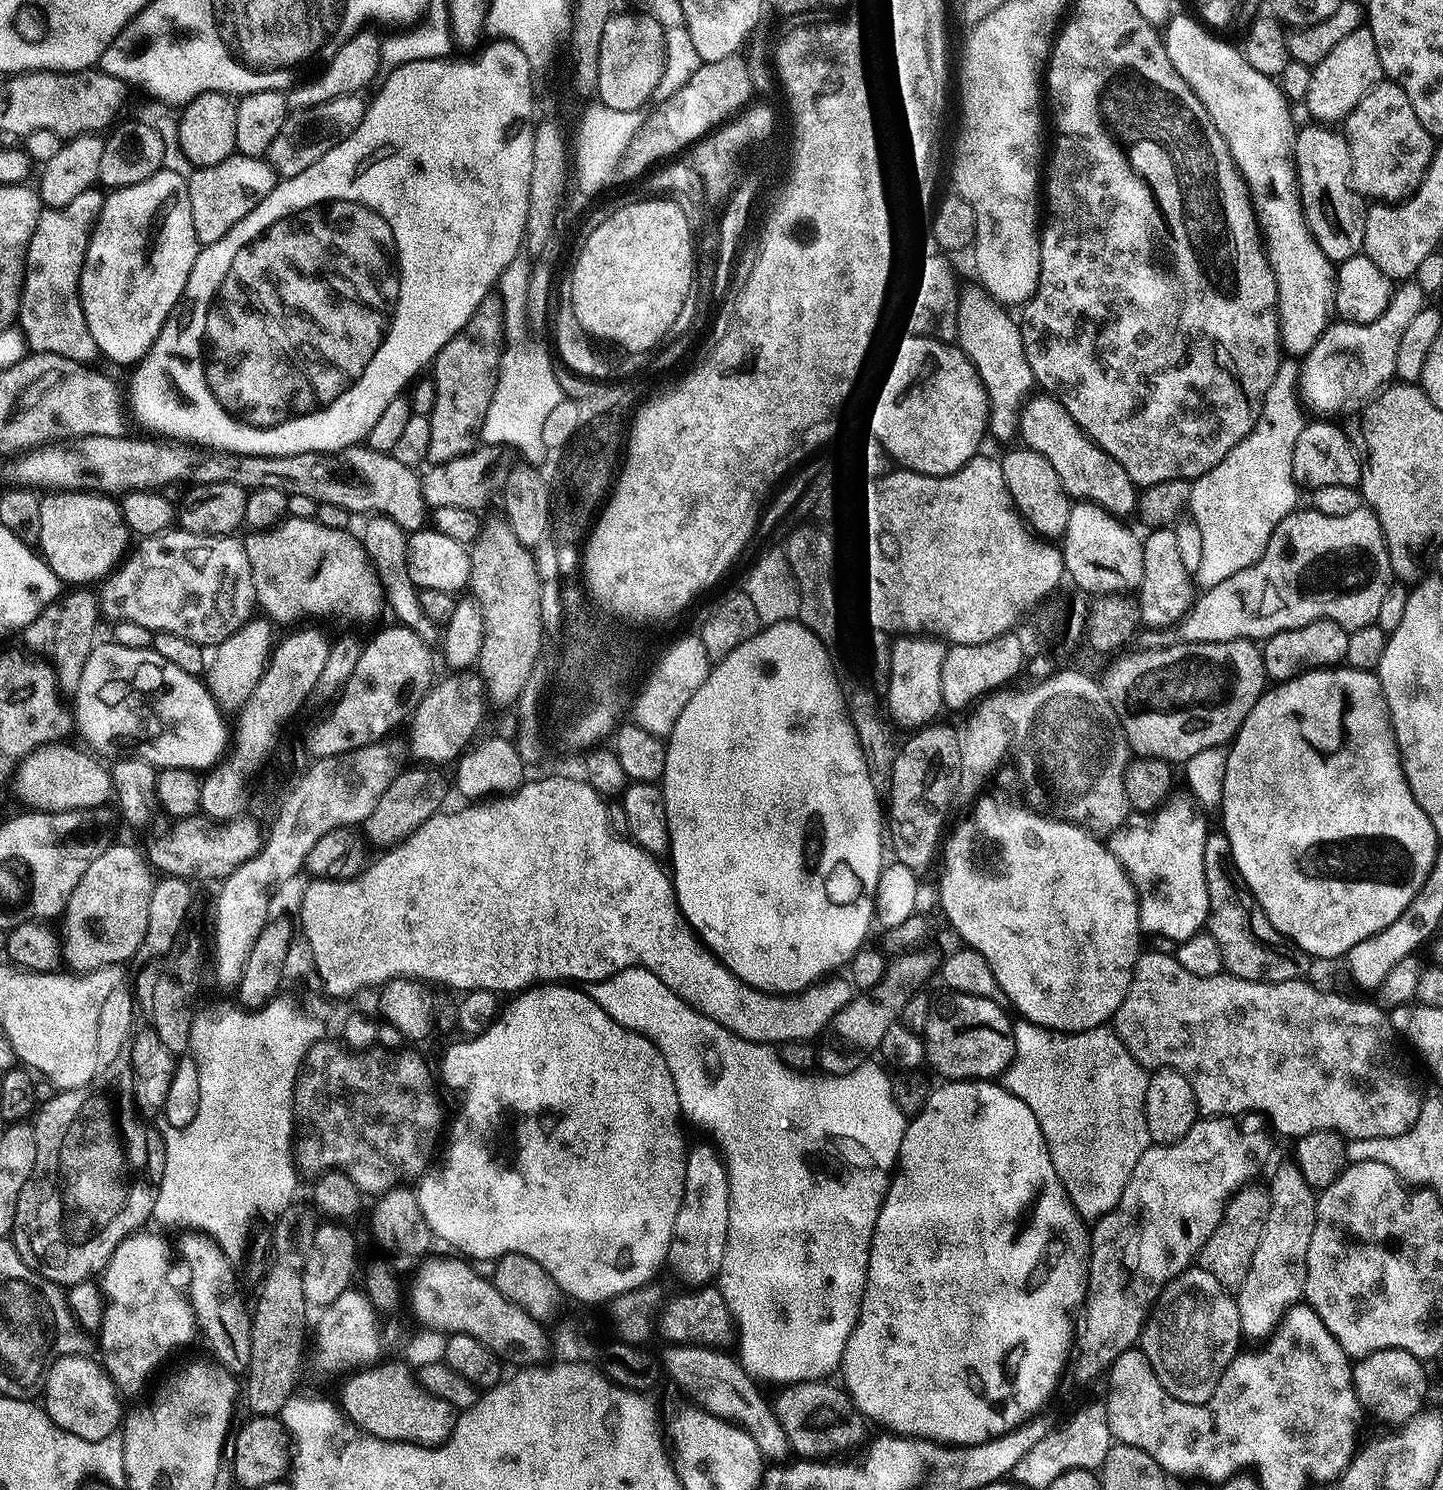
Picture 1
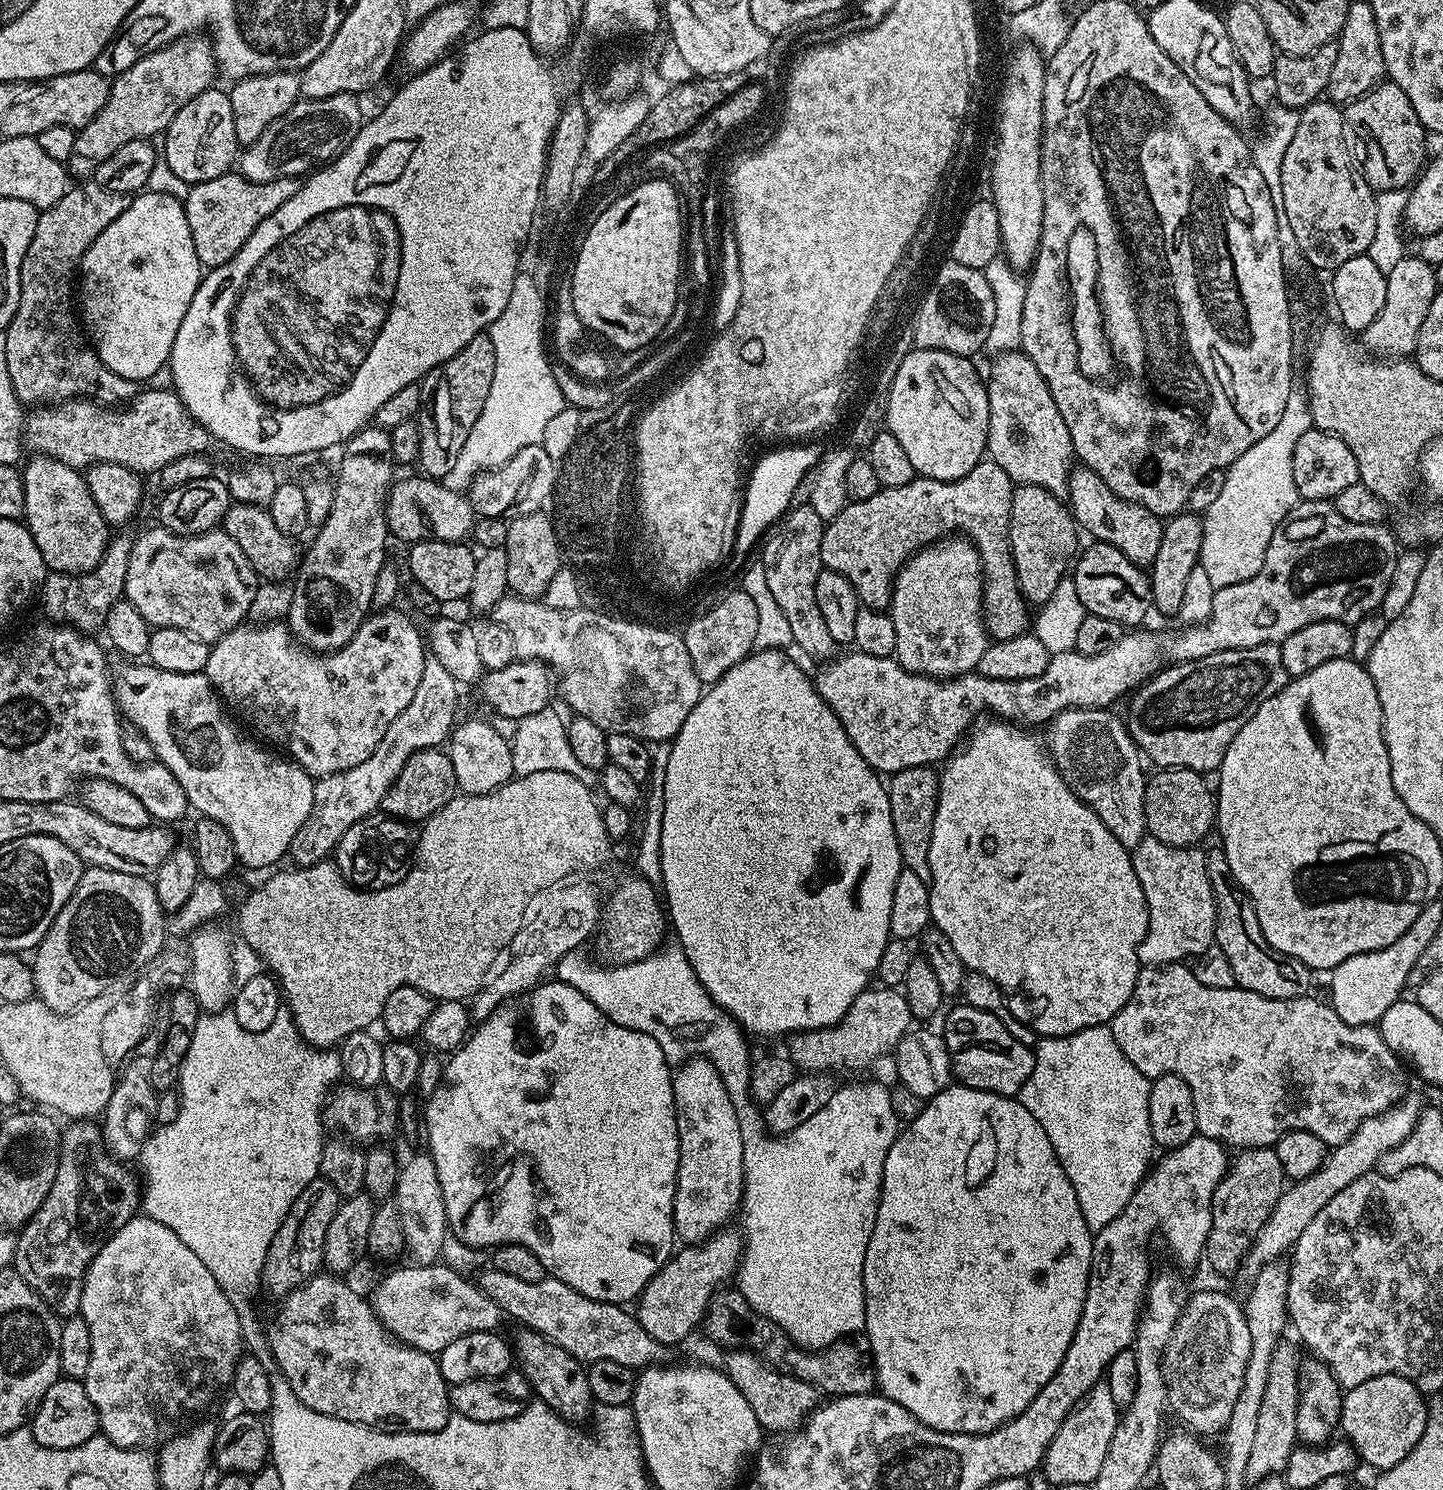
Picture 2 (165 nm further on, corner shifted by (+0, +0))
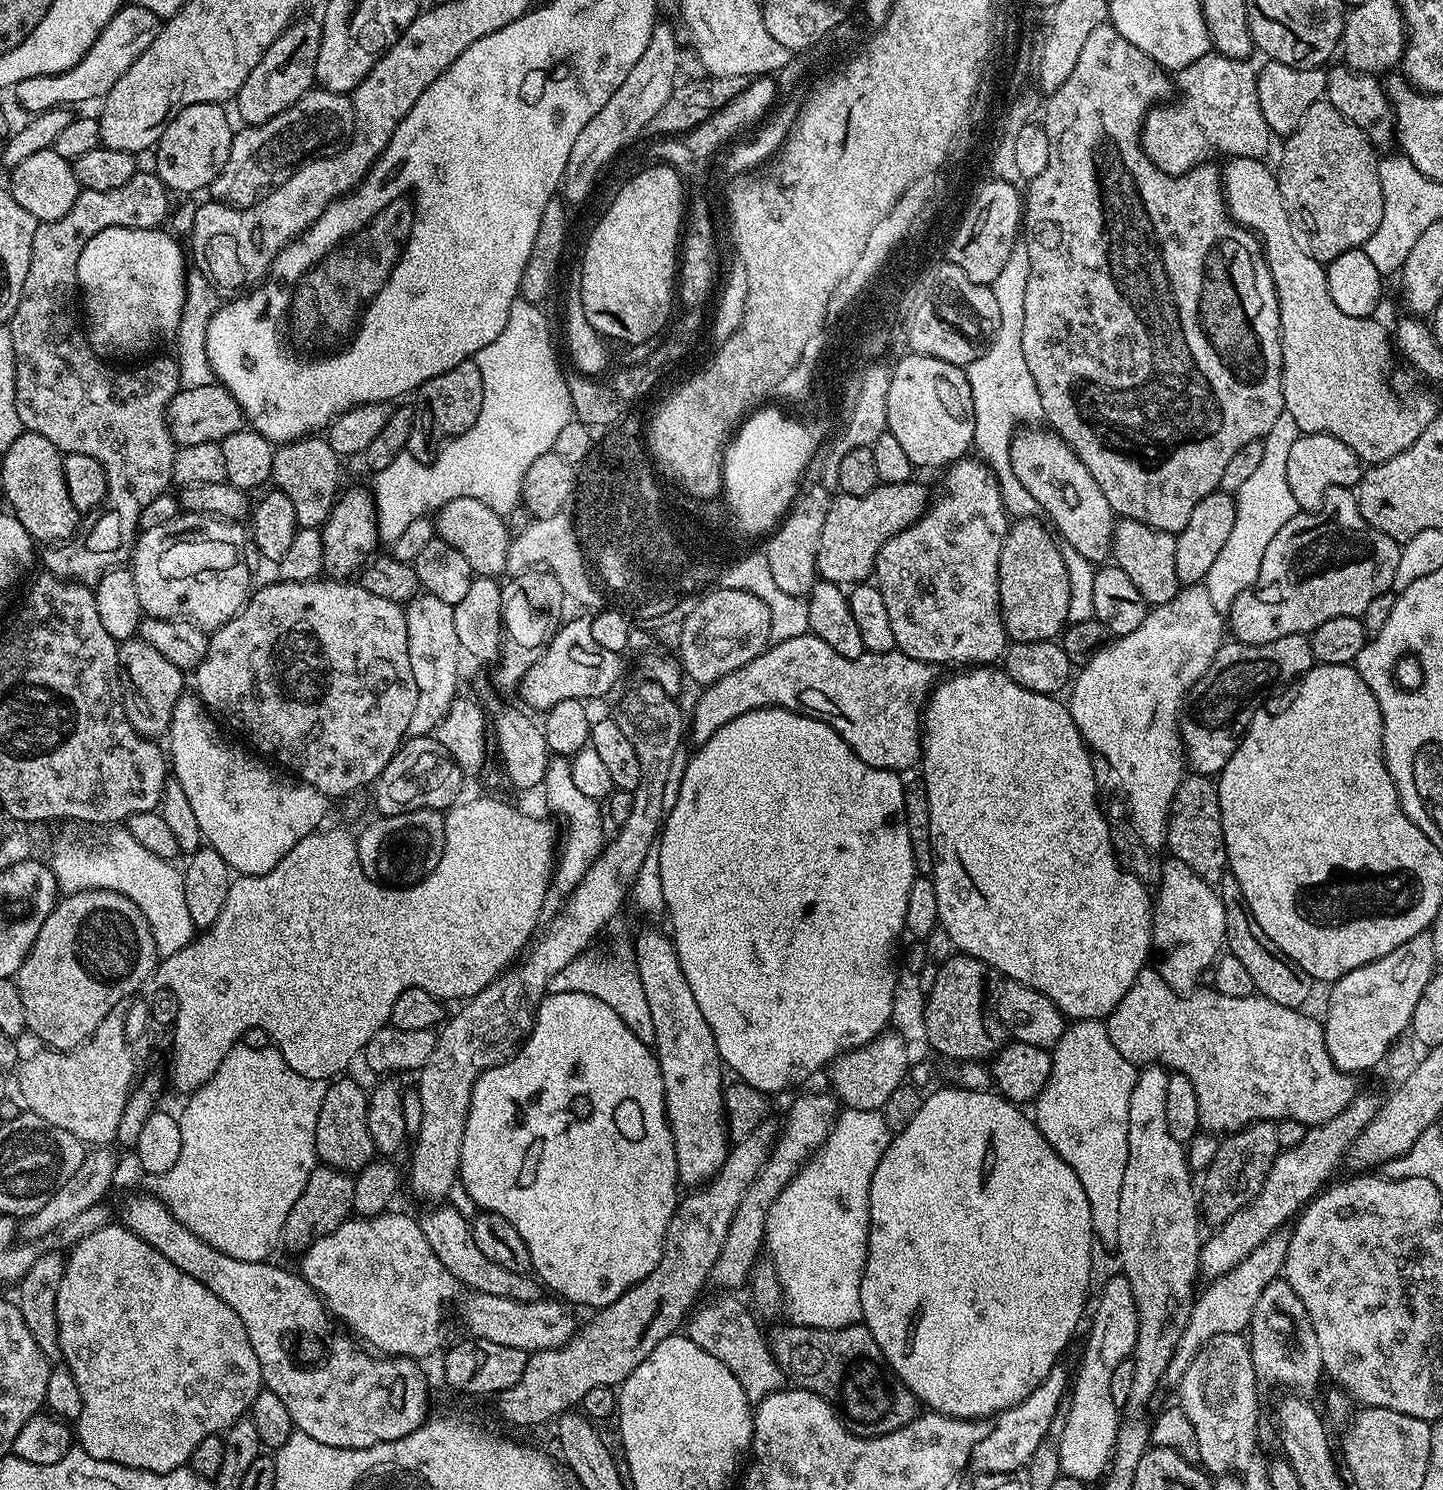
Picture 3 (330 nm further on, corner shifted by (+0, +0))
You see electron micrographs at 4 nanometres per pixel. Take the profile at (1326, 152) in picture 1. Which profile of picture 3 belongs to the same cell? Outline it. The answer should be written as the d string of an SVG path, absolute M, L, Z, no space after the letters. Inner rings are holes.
M1321 98L1314 102L1314 106L1310 106L1310 110L1306 110L1300 125L1283 144L1278 183L1298 246L1302 246L1302 250L1306 250L1310 258L1325 266L1338 258L1338 254L1346 254L1346 250L1363 248L1370 234L1378 230L1378 222L1382 222L1384 209L1382 182L1378 178L1378 152L1368 136L1355 122L1347 120L1341 112L1334 110L1327 99Z

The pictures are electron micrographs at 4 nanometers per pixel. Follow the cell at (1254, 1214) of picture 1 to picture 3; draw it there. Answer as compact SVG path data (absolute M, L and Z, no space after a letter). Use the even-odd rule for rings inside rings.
M1261 1120L1231 1133L1219 1141L1214 1162L1203 1173L1204 1192L1202 1188L1202 1216L1212 1226L1226 1223L1231 1216L1238 1214L1262 1190L1268 1177L1270 1166L1281 1152L1278 1142L1278 1130L1271 1120Z

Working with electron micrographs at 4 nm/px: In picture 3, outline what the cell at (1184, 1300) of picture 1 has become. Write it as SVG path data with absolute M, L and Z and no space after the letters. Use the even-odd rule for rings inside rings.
M1227 1332L1226 1334L1218 1334L1213 1340L1208 1341L1203 1348L1200 1349L1198 1355L1194 1358L1194 1362L1190 1362L1190 1366L1186 1366L1186 1374L1182 1374L1178 1391L1180 1391L1180 1400L1178 1407L1186 1414L1186 1418L1190 1418L1190 1426L1194 1426L1194 1438L1198 1438L1198 1454L1200 1455L1199 1463L1203 1465L1209 1473L1212 1474L1228 1474L1232 1468L1240 1468L1252 1456L1252 1451L1258 1448L1258 1427L1256 1428L1256 1419L1260 1416L1260 1396L1256 1393L1256 1384L1258 1385L1258 1377L1254 1370L1254 1362L1252 1361L1252 1351L1248 1348L1248 1341L1241 1333Z

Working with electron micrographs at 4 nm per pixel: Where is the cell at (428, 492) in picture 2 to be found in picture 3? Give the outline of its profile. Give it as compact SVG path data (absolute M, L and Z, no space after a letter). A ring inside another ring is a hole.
M454 498L435 513L435 535L458 550L476 576L499 577L507 569L510 537L505 517L499 516L478 498Z

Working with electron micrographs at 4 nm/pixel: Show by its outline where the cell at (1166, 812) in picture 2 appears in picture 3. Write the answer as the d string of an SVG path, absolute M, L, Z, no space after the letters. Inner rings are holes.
M1185 775L1172 800L1165 845L1167 851L1170 850L1169 853L1175 859L1186 862L1186 866L1190 866L1190 870L1194 870L1198 878L1202 878L1207 884L1219 885L1220 879L1226 874L1228 855L1220 821L1220 799L1216 793L1216 784L1209 777Z

